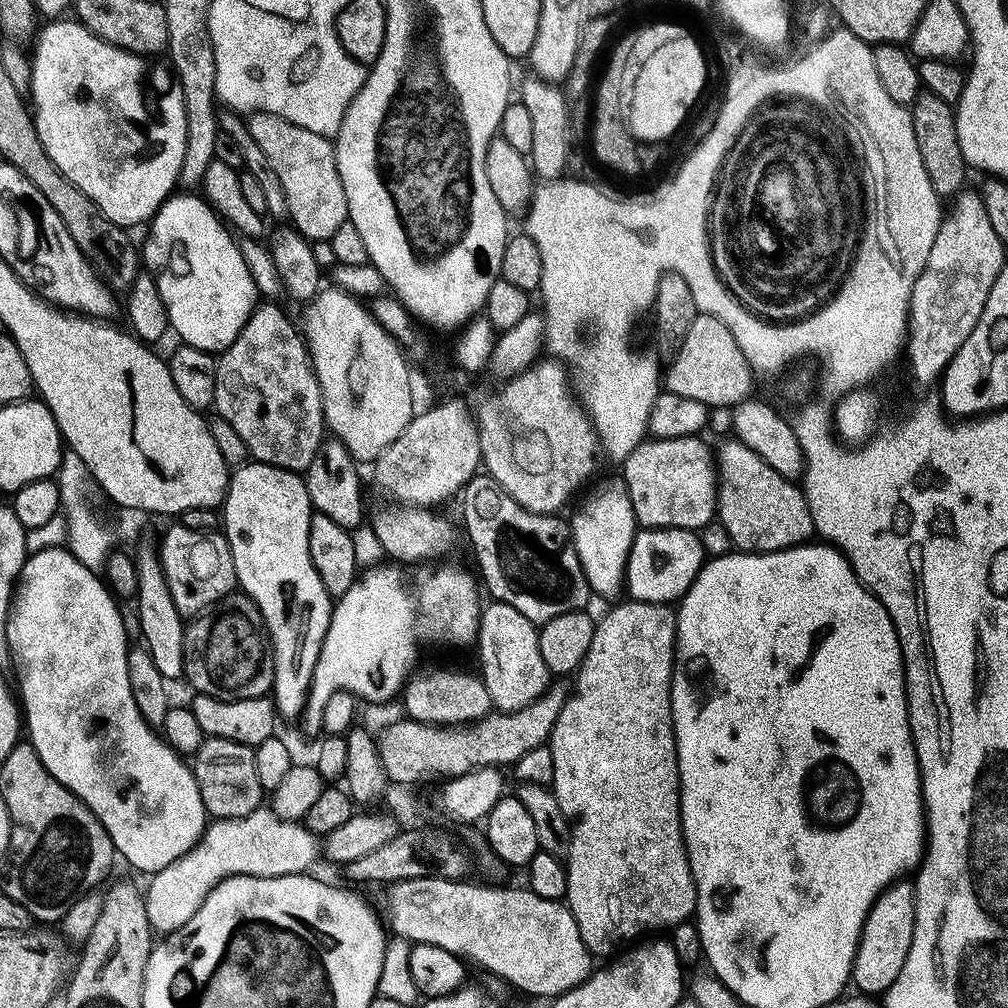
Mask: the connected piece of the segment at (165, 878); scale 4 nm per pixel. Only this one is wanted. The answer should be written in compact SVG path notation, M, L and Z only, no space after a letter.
M264 806L242 818L213 819L205 827L204 835L200 837L199 842L185 856L180 856L162 870L151 873L149 880L152 881L149 882L148 888L146 887L144 892L146 918L150 922L153 933L177 932L182 925L190 922L190 918L194 918L194 914L210 894L214 885L222 883L228 876L294 876L304 874L311 869L308 867L315 862L316 855L319 857L321 852L321 841L314 833L308 831L303 823L278 818L278 814L274 814Z

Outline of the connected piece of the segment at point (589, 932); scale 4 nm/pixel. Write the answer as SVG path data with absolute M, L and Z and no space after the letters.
M628 598L628 599L625 599L625 601L626 601L626 602L625 602L625 604L616 604L616 605L614 605L614 606L613 606L613 608L612 608L612 609L610 609L610 610L609 610L609 612L608 612L608 613L606 613L606 614L605 614L605 616L604 616L604 617L602 617L602 618L601 618L601 617L599 617L599 619L597 619L597 620L596 620L596 629L595 629L595 630L594 630L594 642L590 642L590 650L589 650L589 651L588 651L588 653L587 653L587 654L586 654L586 658L585 658L585 659L584 659L584 661L583 661L583 662L582 662L582 663L580 663L580 667L579 667L579 669L578 669L578 671L577 671L577 672L576 672L576 673L575 673L575 676L574 676L574 683L573 683L573 684L572 684L572 685L571 685L571 688L570 688L570 691L569 691L569 694L568 694L568 701L567 701L567 702L566 702L566 706L562 706L562 714L558 714L558 722L557 722L557 723L556 723L556 725L555 725L555 726L554 726L554 730L553 730L553 731L552 731L552 739L551 739L551 741L550 741L550 749L551 749L551 748L552 748L552 781L550 781L550 787L551 787L551 789L552 789L552 792L553 792L553 794L554 794L554 795L555 795L555 796L556 796L556 801L557 801L557 802L558 802L558 806L562 806L562 814L563 814L563 815L564 815L564 817L565 817L565 818L566 818L566 819L567 819L567 820L568 820L568 823L569 823L569 824L571 824L571 826L572 826L572 837L571 837L571 838L570 838L570 850L569 850L569 851L568 851L568 855L567 855L567 857L566 857L566 867L567 867L567 869L568 869L568 894L567 894L567 897L566 897L566 903L567 903L567 906L568 906L568 909L569 909L569 910L570 910L570 911L571 911L571 912L572 912L572 913L573 913L573 914L574 914L574 922L575 922L575 923L576 923L576 929L577 929L577 930L578 930L578 931L579 931L579 932L580 932L580 937L581 937L581 938L582 938L582 942L583 942L583 943L584 943L584 946L585 946L585 948L587 948L587 949L588 949L588 951L589 951L589 952L591 952L591 953L593 953L593 954L595 954L595 955L596 955L596 956L597 956L597 957L600 957L600 956L604 956L604 955L606 955L606 954L607 954L607 952L612 952L612 951L614 951L614 950L615 950L615 948L616 948L616 947L618 947L618 946L619 946L619 944L620 944L620 943L622 943L622 942L623 942L623 940L632 940L632 939L633 939L633 940L632 940L632 941L635 941L635 940L636 940L636 939L637 939L637 938L640 938L640 937L636 937L636 938L635 938L635 936L640 936L640 935L642 935L642 934L643 934L643 932L656 932L656 931L658 931L658 930L659 930L659 928L664 928L664 930L670 930L670 929L671 929L671 928L673 928L673 927L674 927L674 925L675 925L675 924L683 924L683 923L685 923L685 921L687 921L687 920L688 920L688 919L689 919L689 917L691 917L691 916L692 916L692 915L693 915L693 913L695 913L695 911L696 911L696 880L695 880L695 878L694 878L694 877L692 877L692 871L691 871L691 870L690 870L690 862L689 862L689 861L688 861L688 851L687 851L687 850L686 850L686 846L685 846L685 845L684 845L684 831L683 831L683 830L682 830L682 826L681 826L681 825L680 825L680 777L679 777L679 776L678 776L678 775L677 775L677 773L676 773L676 735L675 735L675 734L674 734L674 726L673 726L673 725L672 725L672 664L673 664L673 663L674 663L674 661L676 661L676 614L675 614L675 611L673 611L673 609L672 609L672 608L671 608L671 607L669 607L669 605L667 605L667 604L651 604L651 603L650 603L650 602L642 602L642 601L641 601L641 600L634 600L634 599L631 599L631 598Z

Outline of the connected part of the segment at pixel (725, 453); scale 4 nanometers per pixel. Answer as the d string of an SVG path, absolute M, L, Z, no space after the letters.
M728 438L728 441L721 446L720 452L718 448L715 453L714 463L718 469L716 516L719 524L726 526L726 534L739 551L749 554L780 552L784 548L795 548L813 539L812 515L803 491L793 481L778 474L778 470L766 466L766 462L758 458L758 454L754 454L739 440Z

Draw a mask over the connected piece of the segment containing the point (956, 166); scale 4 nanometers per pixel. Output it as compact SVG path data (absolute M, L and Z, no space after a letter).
M920 90L916 100L910 105L910 111L914 126L914 142L918 142L918 154L922 154L922 166L937 196L955 197L956 193L965 187L964 175L969 175L970 172L962 158L962 146L958 146L955 107L938 98L938 94Z

